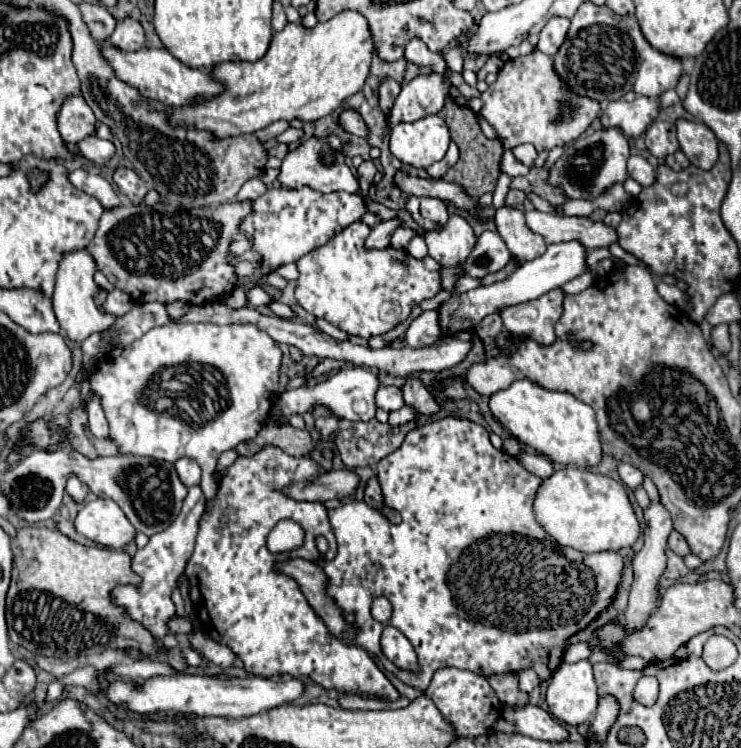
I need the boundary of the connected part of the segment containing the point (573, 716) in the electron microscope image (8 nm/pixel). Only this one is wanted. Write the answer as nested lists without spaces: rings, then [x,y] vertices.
[[[580,660],[574,664],[562,662],[560,668],[556,668],[556,672],[552,674],[552,680],[546,690],[546,702],[548,702],[552,716],[572,726],[580,726],[594,718],[596,708],[598,708],[598,698],[600,696],[598,696],[598,688],[594,682],[594,674],[592,674],[592,664],[588,660]]]

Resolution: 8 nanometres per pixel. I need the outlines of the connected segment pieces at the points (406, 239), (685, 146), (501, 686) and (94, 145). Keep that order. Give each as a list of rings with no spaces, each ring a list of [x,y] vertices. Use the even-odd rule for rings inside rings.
[[[399,227],[392,235],[390,245],[395,249],[405,250],[415,235],[416,232],[413,229]]]
[[[678,120],[676,128],[680,148],[688,156],[688,160],[700,170],[710,170],[718,162],[720,142],[716,134],[706,124],[690,120]]]
[[[516,674],[488,676],[488,682],[490,682],[490,686],[494,688],[498,700],[500,700],[504,706],[520,708],[520,706],[526,706],[526,704],[528,704],[528,694],[524,694],[524,692],[518,690]]]
[[[86,136],[84,140],[78,142],[78,152],[86,160],[90,160],[98,166],[104,166],[114,154],[114,144],[108,140],[100,140],[98,136]]]

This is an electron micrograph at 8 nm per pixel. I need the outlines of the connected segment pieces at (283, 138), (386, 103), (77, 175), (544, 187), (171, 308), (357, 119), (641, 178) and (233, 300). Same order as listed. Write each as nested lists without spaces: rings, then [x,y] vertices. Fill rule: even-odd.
[[[289,127],[287,130],[285,130],[282,134],[280,134],[276,138],[276,141],[278,143],[290,144],[292,142],[300,140],[303,137],[303,135],[304,135],[303,129]]]
[[[384,78],[378,86],[378,94],[380,94],[380,108],[384,110],[384,114],[388,114],[388,110],[392,108],[396,96],[400,94],[400,84],[392,78]]]
[[[74,170],[70,172],[70,180],[76,188],[84,190],[86,194],[94,196],[106,210],[110,208],[116,208],[122,204],[122,198],[120,194],[116,192],[116,188],[112,184],[108,184],[102,176],[98,174],[90,174],[86,170]]]
[[[532,166],[532,170],[530,170],[528,176],[518,176],[518,178],[514,178],[512,188],[522,190],[524,194],[534,192],[534,194],[538,194],[540,198],[548,200],[550,204],[558,206],[558,204],[566,202],[568,198],[564,198],[558,190],[554,190],[552,186],[548,186],[548,172],[549,170],[544,170],[544,168],[536,168],[536,166]]]
[[[176,300],[176,302],[172,302],[172,304],[168,304],[168,306],[166,306],[168,316],[170,316],[170,318],[174,318],[174,320],[182,318],[190,308],[192,308],[192,304],[186,304],[186,302],[182,302],[182,300]]]
[[[346,108],[346,110],[340,114],[340,126],[342,126],[346,132],[354,134],[354,136],[366,138],[366,134],[368,134],[368,128],[366,128],[362,116],[360,116],[354,108]]]
[[[630,156],[628,158],[628,174],[640,186],[650,186],[656,182],[656,168],[642,156]]]
[[[236,286],[234,288],[234,292],[230,292],[226,298],[224,298],[224,304],[228,306],[228,308],[232,308],[232,310],[236,310],[236,308],[242,308],[242,306],[246,306],[246,298],[244,298],[244,286]]]

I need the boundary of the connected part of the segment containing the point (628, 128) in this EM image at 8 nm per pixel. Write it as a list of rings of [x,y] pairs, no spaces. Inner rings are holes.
[[[638,96],[632,102],[616,100],[610,102],[600,116],[602,128],[620,128],[626,138],[636,140],[646,132],[646,126],[652,124],[652,120],[658,116],[658,102],[650,100],[646,96]]]

